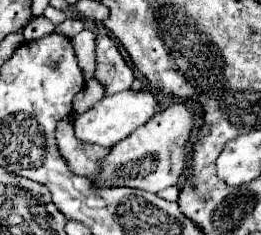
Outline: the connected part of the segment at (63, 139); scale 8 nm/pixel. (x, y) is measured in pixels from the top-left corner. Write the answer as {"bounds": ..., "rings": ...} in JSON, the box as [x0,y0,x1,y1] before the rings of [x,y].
{"bounds":[57,117,109,177],"rings":[[[69,117],[57,125],[57,145],[71,173],[83,175],[83,177],[93,177],[95,173],[99,173],[99,159],[105,157],[109,151],[99,145],[81,143],[73,135],[73,123]]]}

